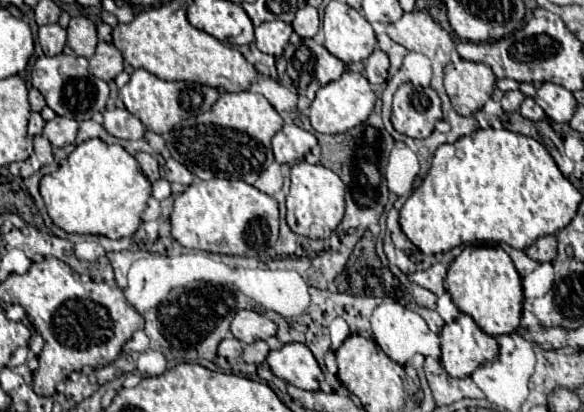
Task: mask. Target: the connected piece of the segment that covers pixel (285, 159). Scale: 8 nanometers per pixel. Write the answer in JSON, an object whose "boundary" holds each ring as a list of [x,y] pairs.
{"boundary":[[[286,123],[272,139],[274,157],[278,163],[294,163],[302,159],[304,153],[314,149],[316,145],[318,145],[316,137],[294,123]]]}

